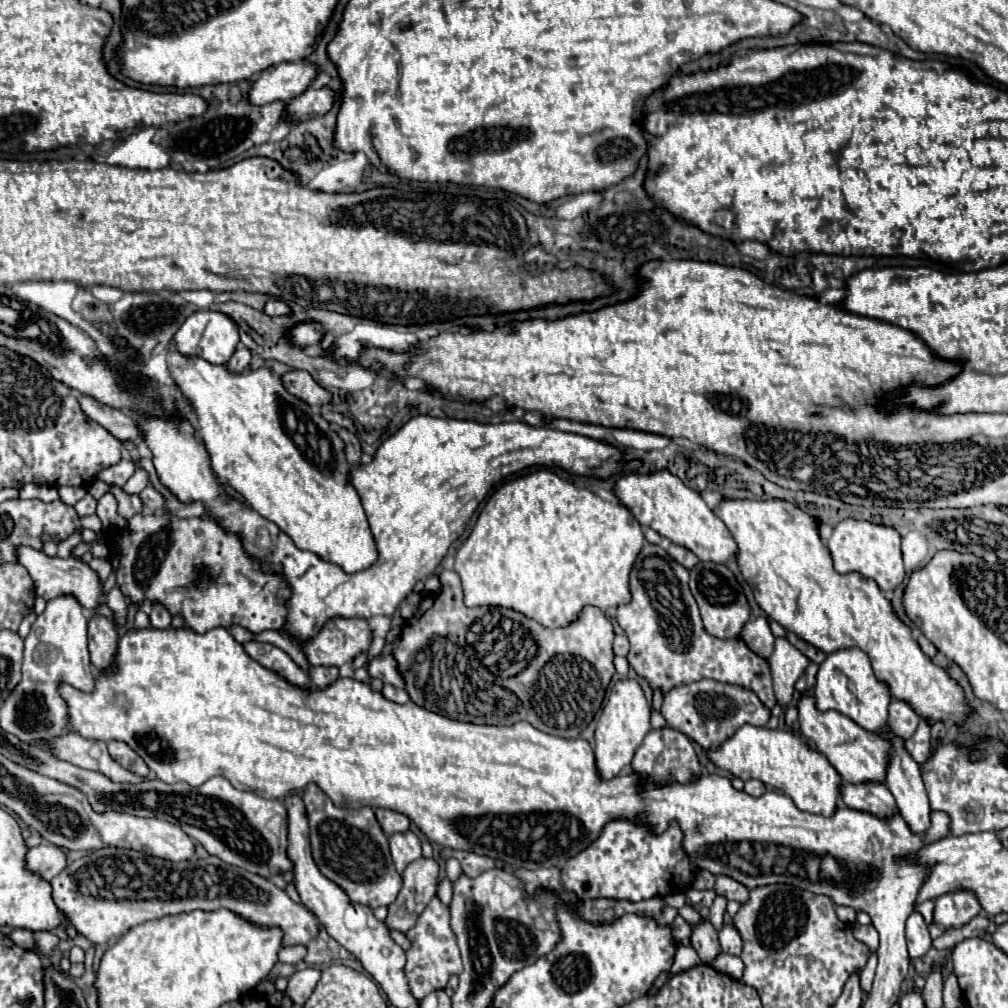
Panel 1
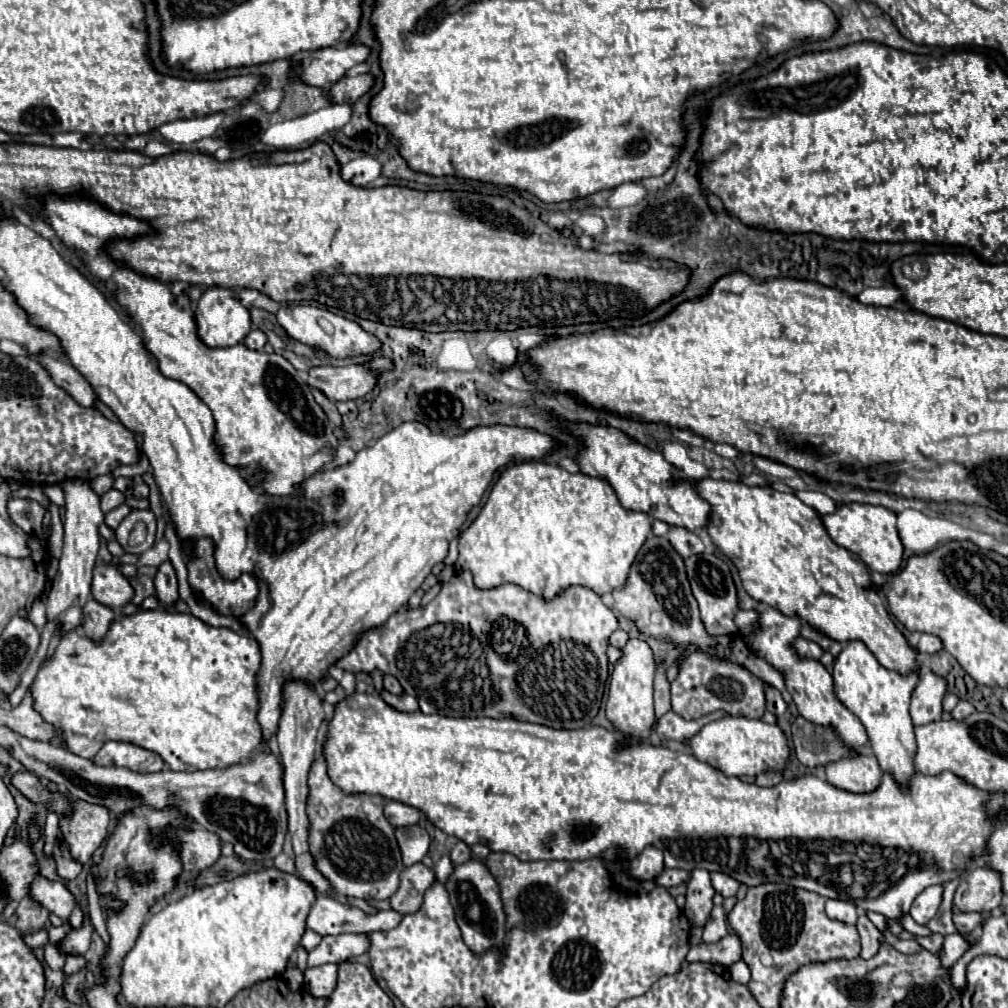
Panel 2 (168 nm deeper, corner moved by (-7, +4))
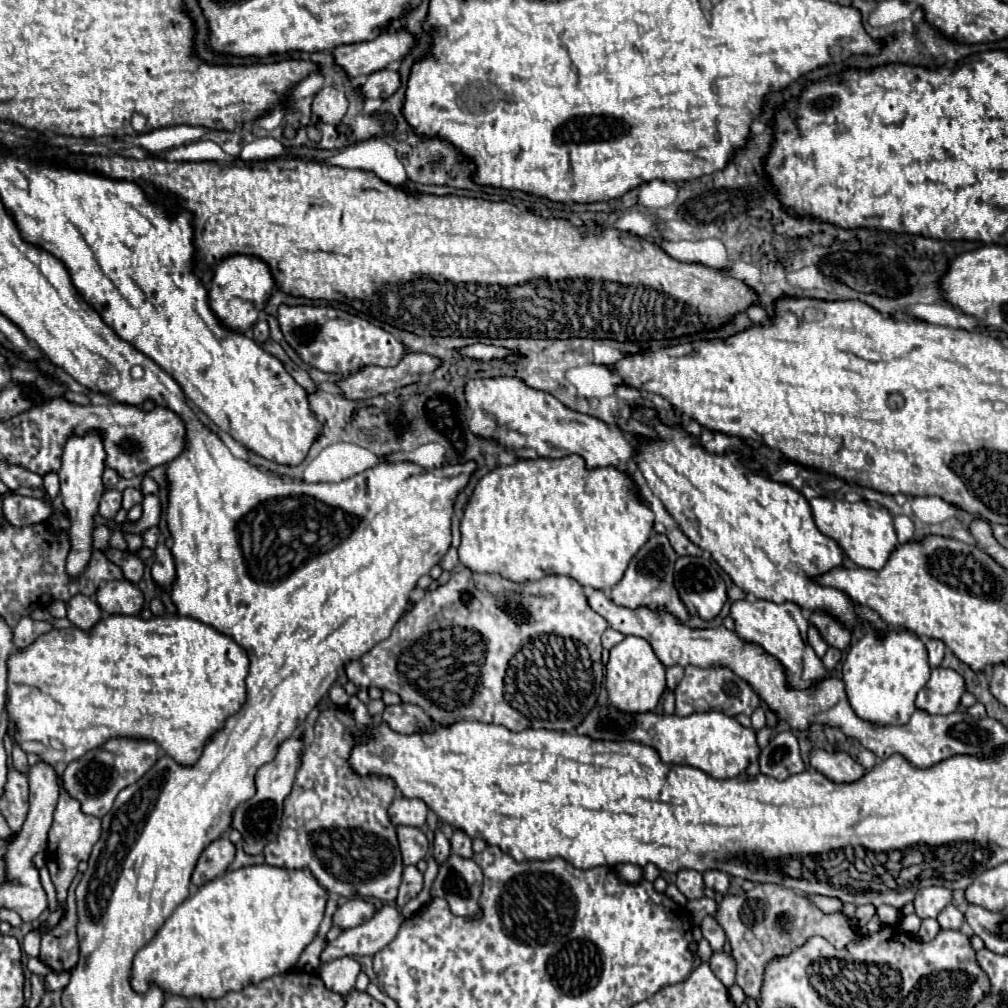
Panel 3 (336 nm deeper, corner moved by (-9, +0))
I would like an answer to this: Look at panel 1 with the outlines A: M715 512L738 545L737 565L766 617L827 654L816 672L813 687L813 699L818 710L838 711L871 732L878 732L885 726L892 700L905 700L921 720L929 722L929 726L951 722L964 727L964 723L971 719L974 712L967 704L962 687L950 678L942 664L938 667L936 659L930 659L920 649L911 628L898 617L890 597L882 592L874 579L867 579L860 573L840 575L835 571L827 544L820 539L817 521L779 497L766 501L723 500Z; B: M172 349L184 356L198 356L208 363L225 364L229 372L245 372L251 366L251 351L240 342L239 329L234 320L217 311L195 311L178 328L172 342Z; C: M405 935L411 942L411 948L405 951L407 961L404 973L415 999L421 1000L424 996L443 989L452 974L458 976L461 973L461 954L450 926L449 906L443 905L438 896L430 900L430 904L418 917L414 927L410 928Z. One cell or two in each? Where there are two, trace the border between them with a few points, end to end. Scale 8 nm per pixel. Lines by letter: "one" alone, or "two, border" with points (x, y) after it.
A: two, border (827, 654), (844, 648), (859, 648), (868, 657), (873, 673), (887, 687), (893, 699)
B: two, border (239, 341), (232, 353), (224, 363)
C: one

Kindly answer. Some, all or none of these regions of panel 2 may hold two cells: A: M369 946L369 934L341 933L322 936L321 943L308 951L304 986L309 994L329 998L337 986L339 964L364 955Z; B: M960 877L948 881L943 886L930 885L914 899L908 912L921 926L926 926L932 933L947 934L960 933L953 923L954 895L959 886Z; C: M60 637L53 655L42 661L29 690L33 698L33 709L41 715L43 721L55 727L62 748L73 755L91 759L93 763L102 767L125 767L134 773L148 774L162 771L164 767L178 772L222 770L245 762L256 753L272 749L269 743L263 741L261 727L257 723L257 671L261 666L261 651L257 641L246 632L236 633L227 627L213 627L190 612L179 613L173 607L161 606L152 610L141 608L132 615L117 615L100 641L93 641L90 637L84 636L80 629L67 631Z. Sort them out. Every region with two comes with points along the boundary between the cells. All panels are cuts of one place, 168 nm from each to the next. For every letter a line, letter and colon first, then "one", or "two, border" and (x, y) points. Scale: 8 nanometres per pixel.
A: two, border (338, 964), (326, 962), (320, 966), (308, 968)
B: two, border (943, 886), (942, 897), (937, 911), (926, 925)
C: two, border (92, 759), (93, 755), (108, 740), (121, 740), (153, 750), (166, 766)

